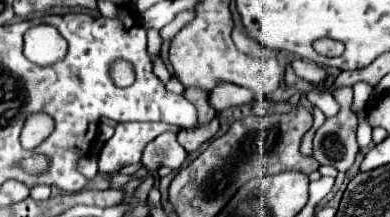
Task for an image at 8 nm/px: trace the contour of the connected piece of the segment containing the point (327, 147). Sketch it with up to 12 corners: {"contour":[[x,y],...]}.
{"contour":[[352,87],[314,137],[314,159],[348,171],[358,153]]}

